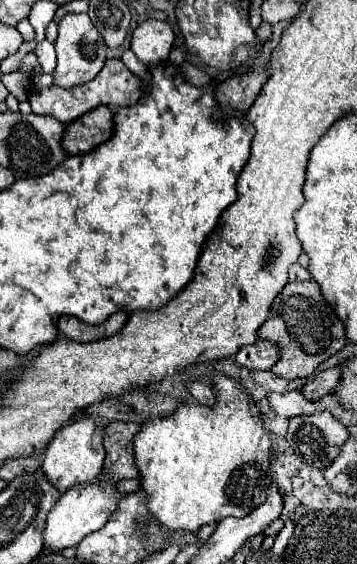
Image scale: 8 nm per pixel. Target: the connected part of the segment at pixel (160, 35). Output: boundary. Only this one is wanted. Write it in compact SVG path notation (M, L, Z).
M148 18L142 24L138 24L136 30L132 32L130 50L150 70L158 62L164 62L168 58L172 42L174 42L174 32L170 24Z

